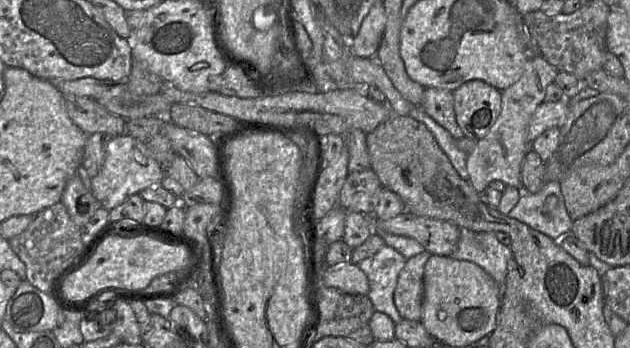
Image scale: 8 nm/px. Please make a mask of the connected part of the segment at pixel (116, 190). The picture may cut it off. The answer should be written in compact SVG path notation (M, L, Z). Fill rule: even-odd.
M122 134L112 137L105 149L105 159L99 173L90 179L90 191L101 207L111 210L133 194L150 186L161 186L164 172L159 162L140 140Z

